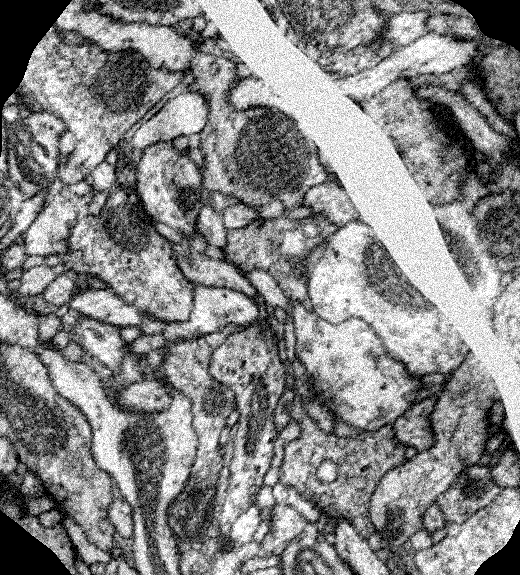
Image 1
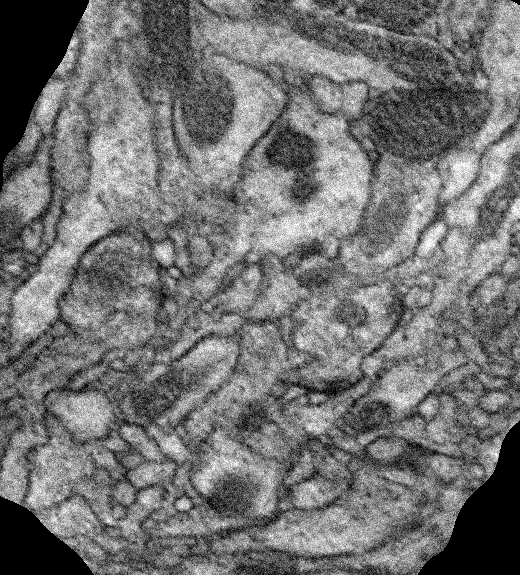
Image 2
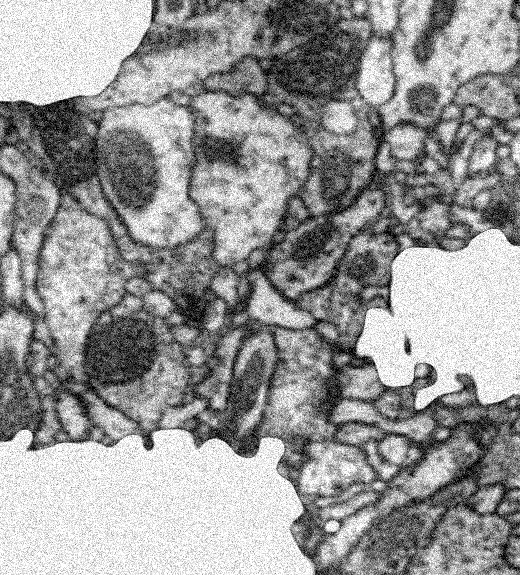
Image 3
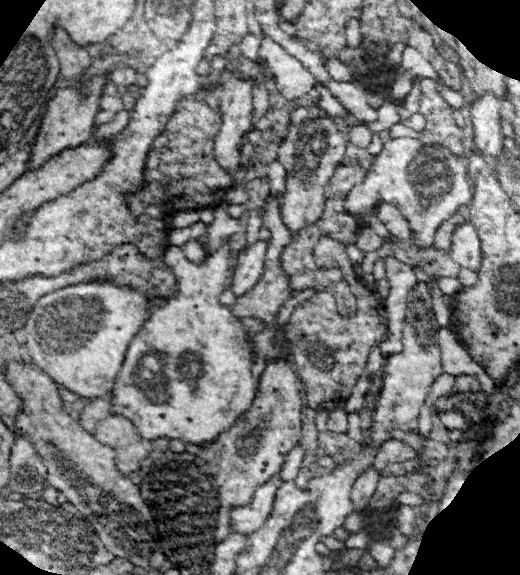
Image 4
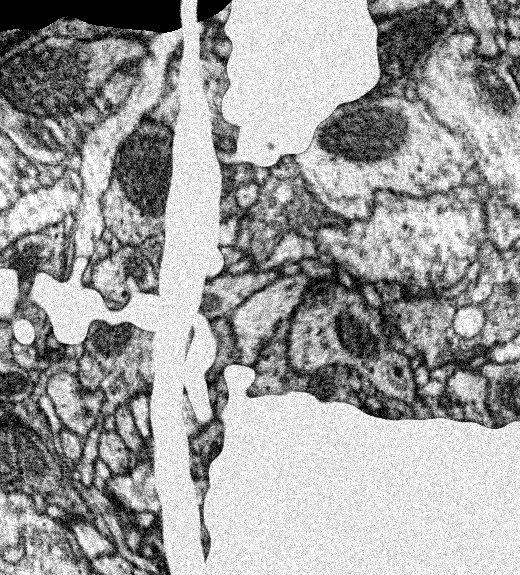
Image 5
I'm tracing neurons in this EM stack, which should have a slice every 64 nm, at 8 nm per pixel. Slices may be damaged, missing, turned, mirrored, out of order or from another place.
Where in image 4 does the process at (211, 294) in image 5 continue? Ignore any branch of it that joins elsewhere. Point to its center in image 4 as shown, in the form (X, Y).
(312, 152)

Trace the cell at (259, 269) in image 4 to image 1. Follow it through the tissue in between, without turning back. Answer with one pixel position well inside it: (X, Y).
(213, 306)

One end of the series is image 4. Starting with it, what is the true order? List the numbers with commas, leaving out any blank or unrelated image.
4, 2, 3, 5, 1

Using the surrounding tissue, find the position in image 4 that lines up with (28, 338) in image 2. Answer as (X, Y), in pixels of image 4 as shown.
(200, 57)

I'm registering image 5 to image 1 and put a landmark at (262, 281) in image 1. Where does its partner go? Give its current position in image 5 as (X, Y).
(290, 252)

